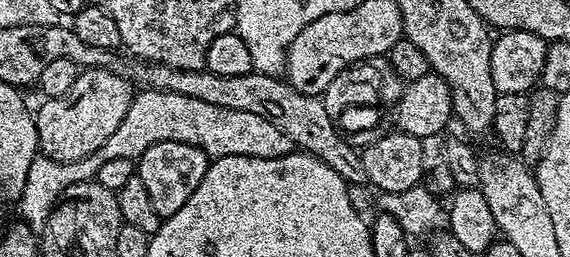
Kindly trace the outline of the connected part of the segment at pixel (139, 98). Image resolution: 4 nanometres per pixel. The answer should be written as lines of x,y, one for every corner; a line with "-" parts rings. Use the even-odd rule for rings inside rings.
153,88
137,91
133,95
132,105
126,114
126,118
122,118
122,126
118,126
118,130
114,130
114,134
110,134
107,142
86,158
67,161
63,165
64,172
60,172
61,161
52,160
49,156
43,154
37,155
36,161
30,166
30,174
26,174
28,200
18,201
19,215
28,212
28,217
23,219
23,223
29,225
31,220
40,220
40,216
44,216
44,212
50,215
53,208
56,207
57,200
63,196
64,191
69,186
96,177
99,168
106,162
110,162
110,158
136,160
146,150
150,150
150,146
154,146
158,142
178,142
178,134
176,134
176,128
174,128
176,126
174,114
180,112
180,108
174,108
174,104
168,104
168,98
182,98
182,94
163,92

